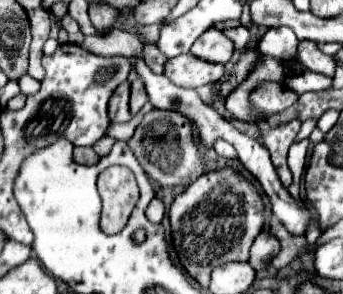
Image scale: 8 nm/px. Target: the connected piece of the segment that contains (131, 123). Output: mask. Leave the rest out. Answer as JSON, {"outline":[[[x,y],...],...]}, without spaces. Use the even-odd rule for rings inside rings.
{"outline":[[[148,102],[132,120],[128,120],[128,122],[124,122],[124,124],[110,124],[106,136],[114,138],[114,140],[130,140],[132,134],[134,134],[134,130],[136,130],[138,124],[142,122],[142,118],[144,118],[148,112],[152,112],[152,110],[154,110],[154,106],[150,106],[150,102]]]}

